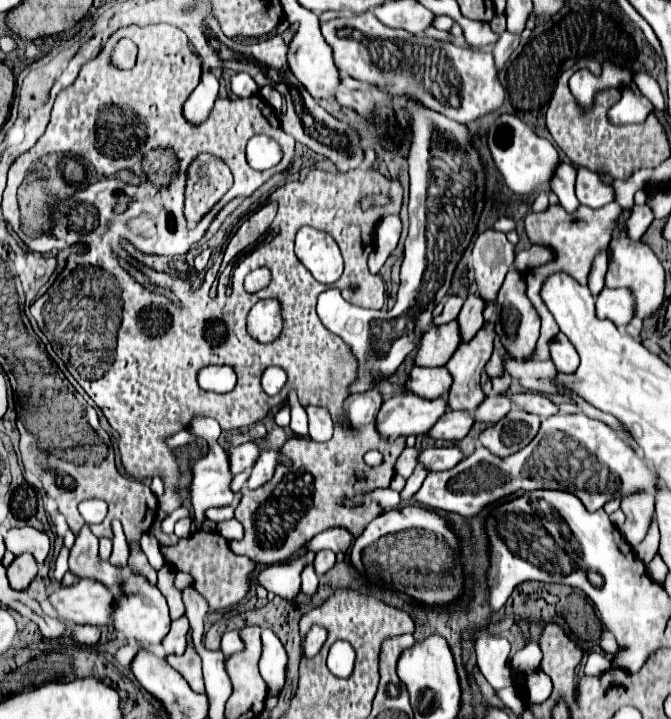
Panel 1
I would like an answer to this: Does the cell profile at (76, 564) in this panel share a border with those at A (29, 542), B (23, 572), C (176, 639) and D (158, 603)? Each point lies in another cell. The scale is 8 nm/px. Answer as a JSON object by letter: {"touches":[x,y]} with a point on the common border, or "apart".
{"A":"apart","B":"apart","C":"apart","D":{"touches":[118,588]}}

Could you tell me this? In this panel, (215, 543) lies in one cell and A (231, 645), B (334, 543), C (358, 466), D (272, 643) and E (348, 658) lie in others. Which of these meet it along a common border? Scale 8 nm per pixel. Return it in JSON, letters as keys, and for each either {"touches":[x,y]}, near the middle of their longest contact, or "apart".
{"A":"apart","B":"apart","C":{"touches":[240,555]},"D":"apart","E":"apart"}

